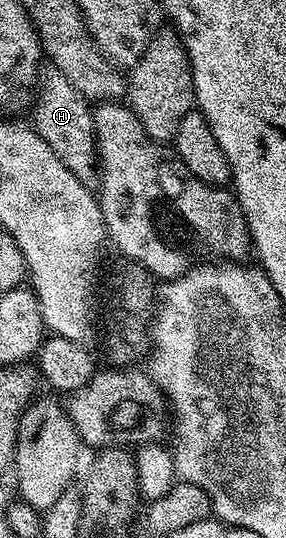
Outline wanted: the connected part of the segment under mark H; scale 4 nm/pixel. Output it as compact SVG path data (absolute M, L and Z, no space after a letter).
M49 67L46 68L45 78L44 73L40 78L41 81L41 94L37 97L37 106L33 109L33 121L31 121L31 128L37 132L38 135L41 136L47 143L47 147L51 147L51 151L55 151L55 155L59 155L59 159L63 163L63 167L67 167L67 171L71 171L74 173L80 181L84 181L86 183L92 182L98 176L99 173L99 154L97 152L97 132L95 131L95 127L93 126L93 109L91 108L90 102L86 101L84 97L81 96L79 91L75 91L75 87L71 87L71 83L67 83L67 79L64 75L59 72L59 70Z

